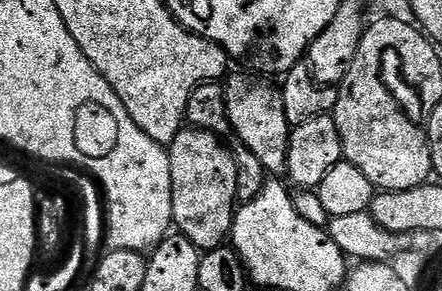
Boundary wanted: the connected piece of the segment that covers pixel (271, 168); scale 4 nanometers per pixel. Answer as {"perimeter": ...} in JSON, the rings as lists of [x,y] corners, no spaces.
{"perimeter":[[[252,72],[241,73],[231,73],[224,84],[224,112],[229,127],[234,128],[235,137],[244,143],[247,153],[253,155],[267,173],[281,175],[286,168],[287,146],[292,129],[284,112],[283,94],[279,87],[270,86],[269,77]]]}

